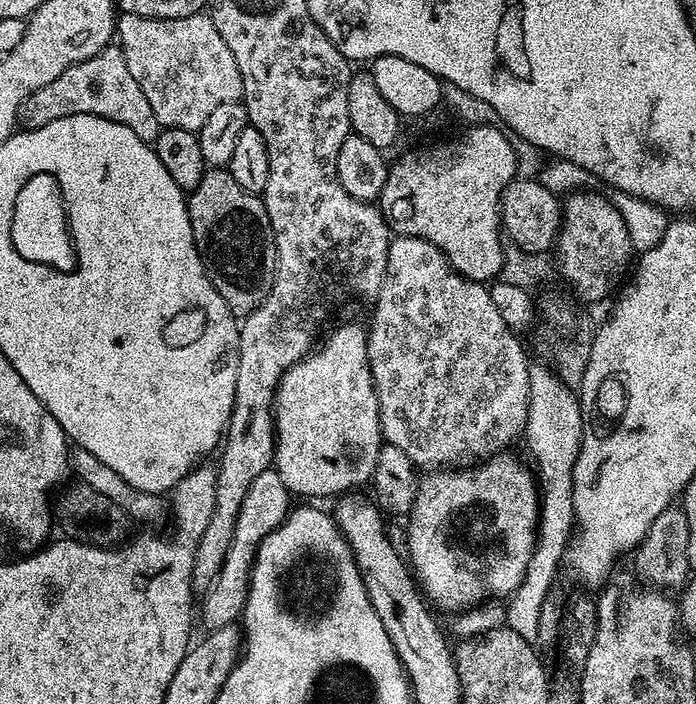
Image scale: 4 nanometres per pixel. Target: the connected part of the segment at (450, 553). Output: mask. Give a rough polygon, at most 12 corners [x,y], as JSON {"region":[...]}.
{"region":[[512,455],[419,477],[406,554],[456,612],[530,566],[540,485]]}

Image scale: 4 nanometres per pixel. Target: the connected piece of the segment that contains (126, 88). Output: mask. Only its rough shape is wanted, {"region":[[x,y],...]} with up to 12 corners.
{"region":[[118,46],[70,66],[16,109],[19,127],[94,114],[162,131]]}

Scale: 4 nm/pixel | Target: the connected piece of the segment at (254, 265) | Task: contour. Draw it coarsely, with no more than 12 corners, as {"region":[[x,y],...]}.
{"region":[[227,167],[186,199],[210,282],[237,318],[276,273],[263,199]]}

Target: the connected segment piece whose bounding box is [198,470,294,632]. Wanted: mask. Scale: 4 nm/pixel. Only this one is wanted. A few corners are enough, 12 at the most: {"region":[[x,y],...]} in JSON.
{"region":[[274,470],[258,474],[198,620],[208,632],[243,617],[258,546],[294,497]]}

